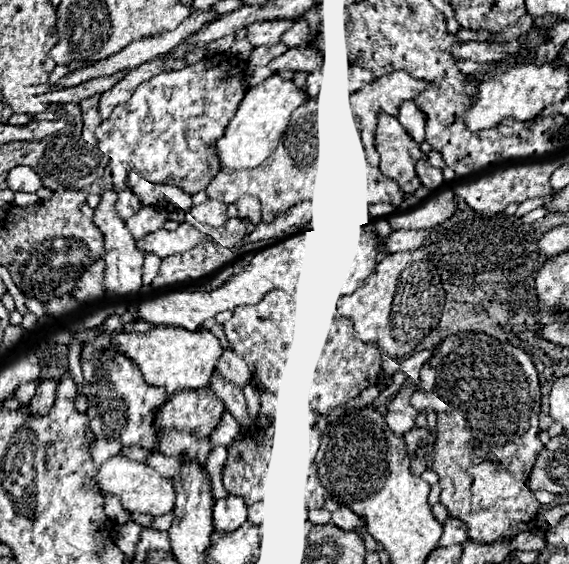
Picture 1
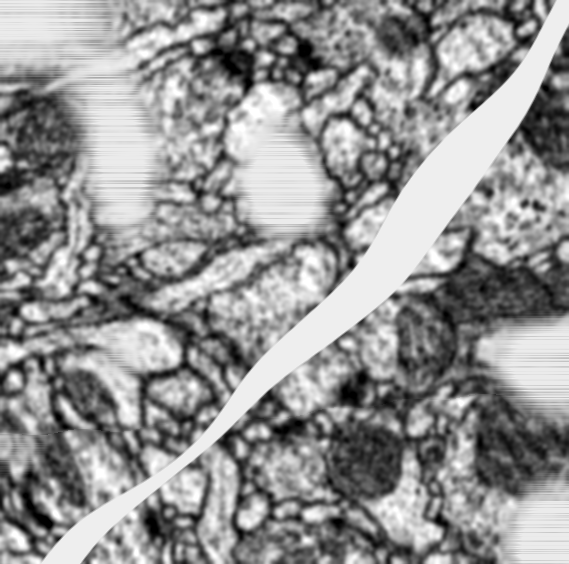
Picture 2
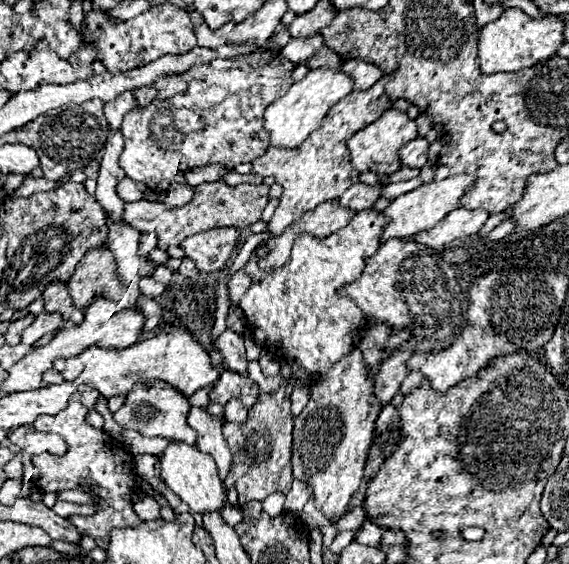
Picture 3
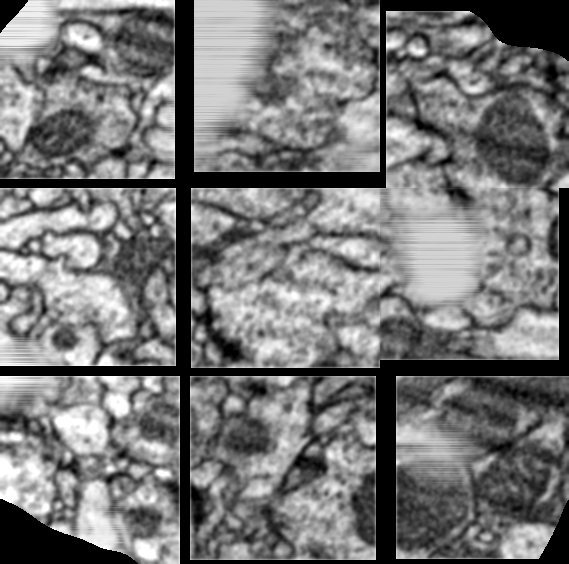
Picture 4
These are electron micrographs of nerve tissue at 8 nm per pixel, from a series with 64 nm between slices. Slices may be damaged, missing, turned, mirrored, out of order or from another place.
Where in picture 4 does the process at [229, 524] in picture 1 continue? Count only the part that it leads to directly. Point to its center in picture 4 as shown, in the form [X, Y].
[90, 468]

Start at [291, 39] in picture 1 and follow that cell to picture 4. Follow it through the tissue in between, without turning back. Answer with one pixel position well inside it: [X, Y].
[392, 84]

